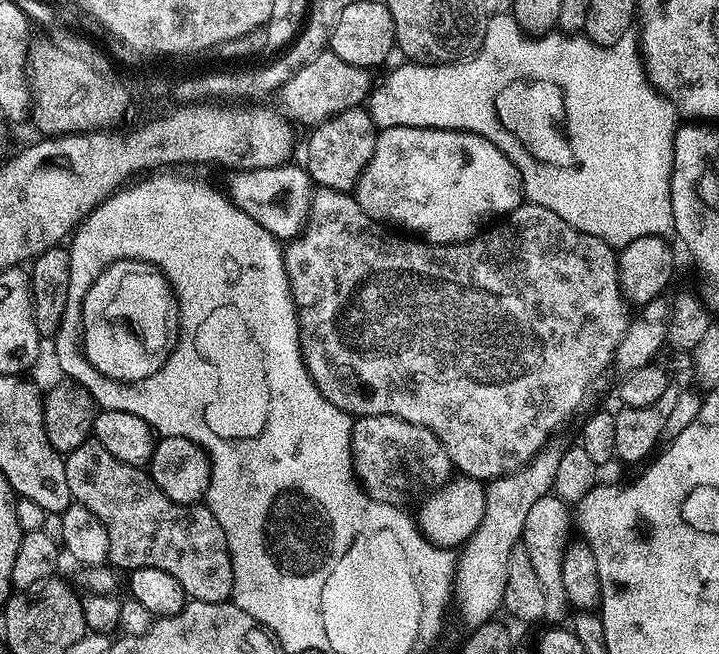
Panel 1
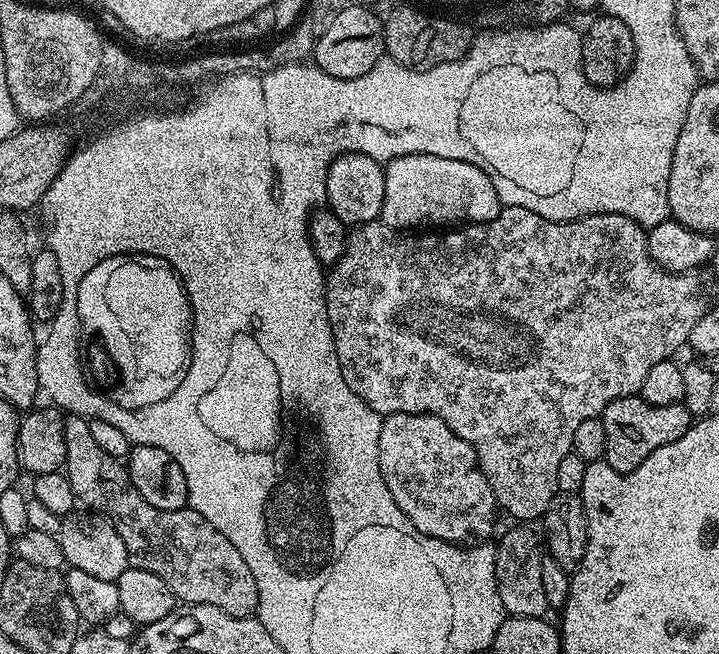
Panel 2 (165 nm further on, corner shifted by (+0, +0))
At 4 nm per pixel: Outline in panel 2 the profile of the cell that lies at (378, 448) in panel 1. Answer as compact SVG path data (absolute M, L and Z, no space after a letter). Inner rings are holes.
M393 412L385 415L384 421L382 422L382 434L378 434L378 466L382 470L382 478L394 498L394 502L398 502L402 514L406 514L406 518L422 534L429 535L430 538L442 539L448 544L475 546L487 541L489 539L488 535L495 530L496 512L498 513L496 495L492 493L492 487L486 478L486 474L480 469L480 462L476 458L476 452L470 446L470 442L458 438L458 434L454 434L454 430L450 430L450 426L446 426L446 422L442 422L442 418L438 418L437 416L423 416L422 414L406 414L405 412Z

